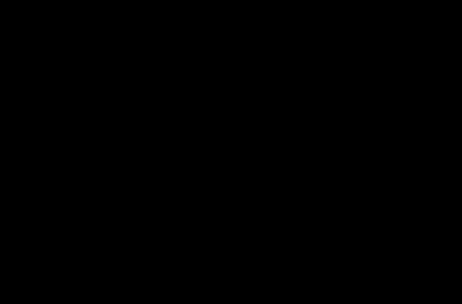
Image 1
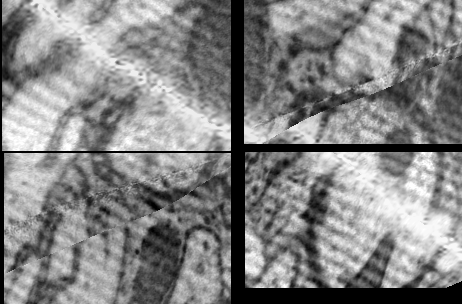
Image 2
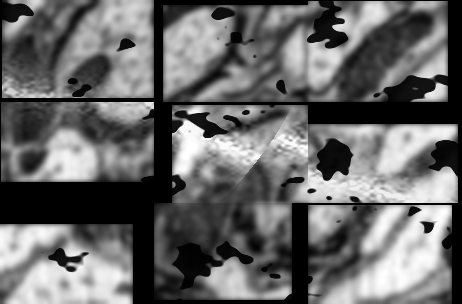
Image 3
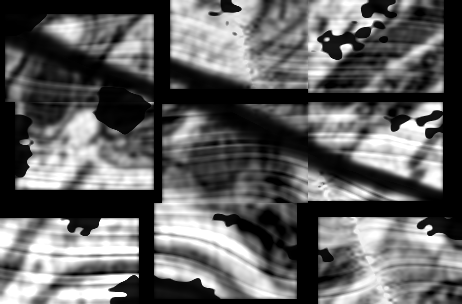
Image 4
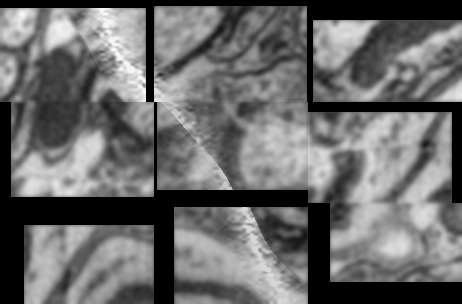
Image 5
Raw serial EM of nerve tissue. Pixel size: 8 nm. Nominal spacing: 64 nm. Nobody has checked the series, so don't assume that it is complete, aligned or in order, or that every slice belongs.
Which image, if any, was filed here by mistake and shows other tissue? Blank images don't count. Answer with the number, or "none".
none

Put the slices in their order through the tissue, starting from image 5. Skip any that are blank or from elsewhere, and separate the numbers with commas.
5, 4, 3, 2

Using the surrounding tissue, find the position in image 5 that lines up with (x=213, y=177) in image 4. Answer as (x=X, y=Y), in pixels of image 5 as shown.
(x=232, y=238)

